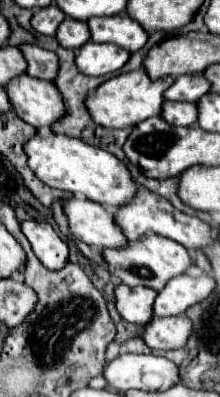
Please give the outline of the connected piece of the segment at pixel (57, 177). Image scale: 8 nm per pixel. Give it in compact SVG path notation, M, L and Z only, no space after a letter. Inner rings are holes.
M54 133L48 137L36 135L26 143L26 155L34 175L50 187L70 191L74 195L80 193L90 201L98 201L112 209L118 209L136 197L138 185L134 183L128 167L120 159L116 159L112 153L100 147L82 143L80 139L54 135Z

